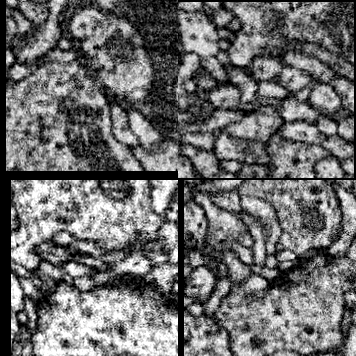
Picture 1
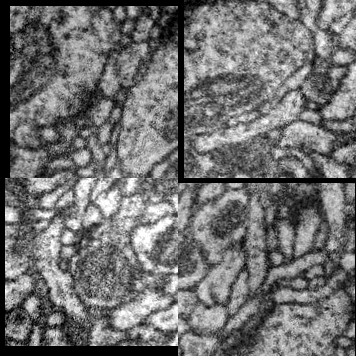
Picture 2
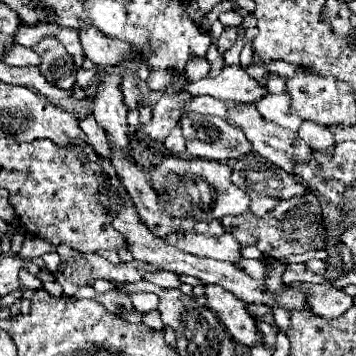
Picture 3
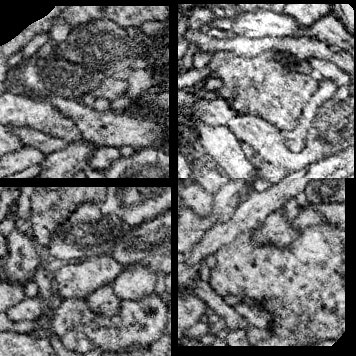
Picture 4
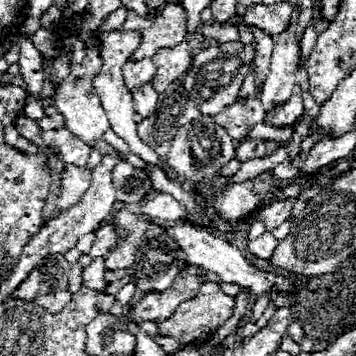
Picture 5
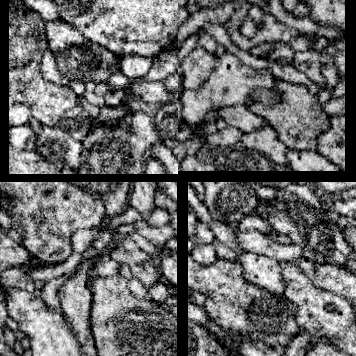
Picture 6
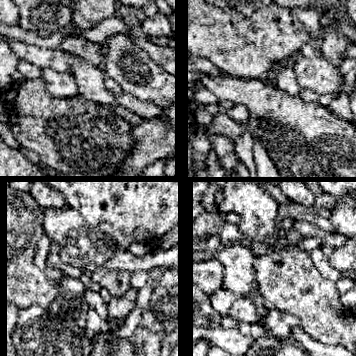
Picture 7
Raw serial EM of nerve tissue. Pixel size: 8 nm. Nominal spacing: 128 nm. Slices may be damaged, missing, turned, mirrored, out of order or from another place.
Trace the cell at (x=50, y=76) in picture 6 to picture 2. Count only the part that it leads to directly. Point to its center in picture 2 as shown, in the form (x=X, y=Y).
(x=349, y=38)

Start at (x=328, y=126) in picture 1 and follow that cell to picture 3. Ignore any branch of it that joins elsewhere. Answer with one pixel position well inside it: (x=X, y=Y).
(x=326, y=101)

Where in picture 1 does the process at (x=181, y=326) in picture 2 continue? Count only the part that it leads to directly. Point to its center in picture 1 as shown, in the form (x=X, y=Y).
(x=329, y=170)

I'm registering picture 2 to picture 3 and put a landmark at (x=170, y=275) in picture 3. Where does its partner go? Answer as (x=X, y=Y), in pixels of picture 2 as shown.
(x=96, y=150)

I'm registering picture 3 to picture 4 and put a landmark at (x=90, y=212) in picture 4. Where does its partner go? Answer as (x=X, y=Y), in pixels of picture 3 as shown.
(x=257, y=208)

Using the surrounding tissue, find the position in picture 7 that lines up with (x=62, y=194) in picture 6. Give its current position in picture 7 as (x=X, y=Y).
(x=251, y=11)

